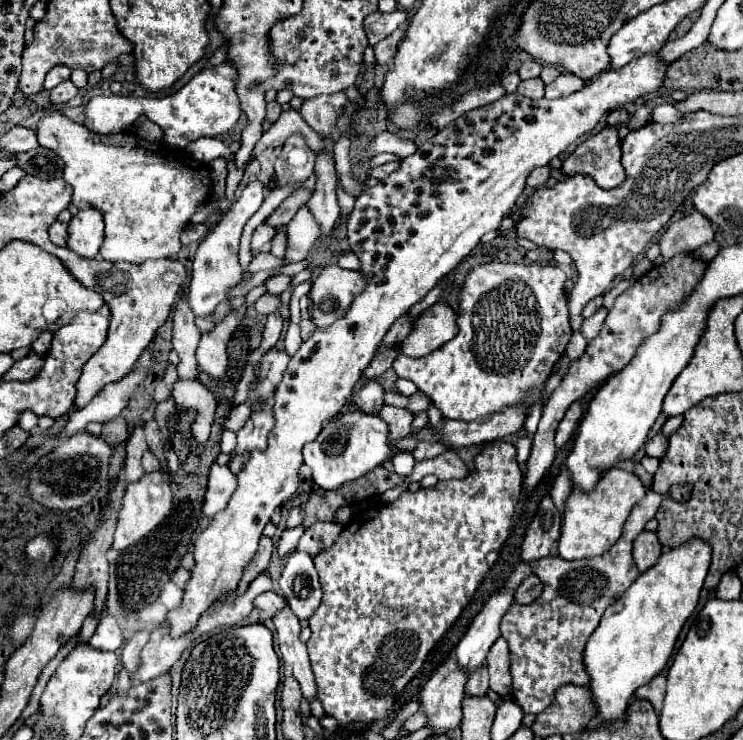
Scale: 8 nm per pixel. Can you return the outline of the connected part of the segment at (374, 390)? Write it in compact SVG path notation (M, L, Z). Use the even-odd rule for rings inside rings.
M366 381L360 391L356 391L352 395L352 403L360 409L360 411L370 411L370 409L380 409L382 407L382 397L384 397L384 389L376 383L376 381Z

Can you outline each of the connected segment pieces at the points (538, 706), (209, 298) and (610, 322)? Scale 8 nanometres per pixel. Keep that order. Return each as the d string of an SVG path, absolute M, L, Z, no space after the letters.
M646 491L644 499L640 499L640 503L636 503L636 507L632 509L632 515L626 521L620 539L604 555L598 555L592 559L576 559L576 561L566 561L560 557L544 557L544 559L530 563L532 573L536 573L536 577L542 581L544 589L534 603L512 605L500 625L502 637L508 641L508 649L510 649L512 701L516 705L520 705L524 713L532 713L532 715L542 713L546 707L550 707L554 703L556 689L562 685L574 683L578 687L590 687L590 675L584 669L586 641L590 639L592 631L598 627L604 609L608 605L612 605L616 599L620 599L622 593L628 589L628 585L640 575L634 565L634 559L632 559L632 541L636 539L636 535L640 535L644 531L646 521L650 521L654 517L654 513L660 507L660 501L662 501L662 495L658 495L654 491Z
M250 181L244 187L240 199L232 205L232 209L228 209L228 213L224 213L222 221L214 227L214 231L208 233L202 239L202 243L198 245L198 251L194 255L194 265L192 265L190 293L188 293L188 301L190 301L194 315L212 315L216 305L228 299L228 291L240 283L242 267L238 263L238 241L240 241L246 221L260 209L262 201L264 201L262 183Z
M680 253L674 259L662 263L662 265L654 265L644 277L636 279L636 283L632 287L628 287L614 303L614 307L608 311L608 317L602 325L602 331L596 339L588 341L586 351L580 359L576 359L564 379L560 381L560 385L550 393L550 397L542 403L542 417L538 423L538 431L532 437L534 445L532 445L532 453L528 457L528 473L524 477L524 487L532 489L544 475L544 471L552 465L556 447L554 447L554 435L556 435L556 427L562 421L566 409L580 397L584 397L590 389L594 389L596 385L604 383L610 375L618 373L634 355L636 345L640 345L640 341L644 341L648 335L658 331L660 325L660 317L670 311L676 309L678 303L682 303L682 299L686 295L690 295L690 289L700 281L700 277L704 275L706 269L706 261L696 259L692 253Z

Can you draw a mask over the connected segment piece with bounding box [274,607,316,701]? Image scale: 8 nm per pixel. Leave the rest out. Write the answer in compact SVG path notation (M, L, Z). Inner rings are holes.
M290 607L280 609L274 615L274 625L276 625L276 637L278 637L278 647L284 657L284 663L292 667L292 673L296 681L300 683L302 695L310 701L316 697L316 683L314 675L308 663L308 653L306 645L300 641L300 621L292 613Z

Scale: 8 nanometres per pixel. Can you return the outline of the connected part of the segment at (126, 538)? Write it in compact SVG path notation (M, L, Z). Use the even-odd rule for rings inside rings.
M162 471L146 473L140 481L130 483L126 487L124 499L122 499L122 509L118 513L118 527L114 531L114 549L126 549L128 545L140 541L146 537L150 531L154 531L170 513L172 509L172 489L170 489L170 479Z

